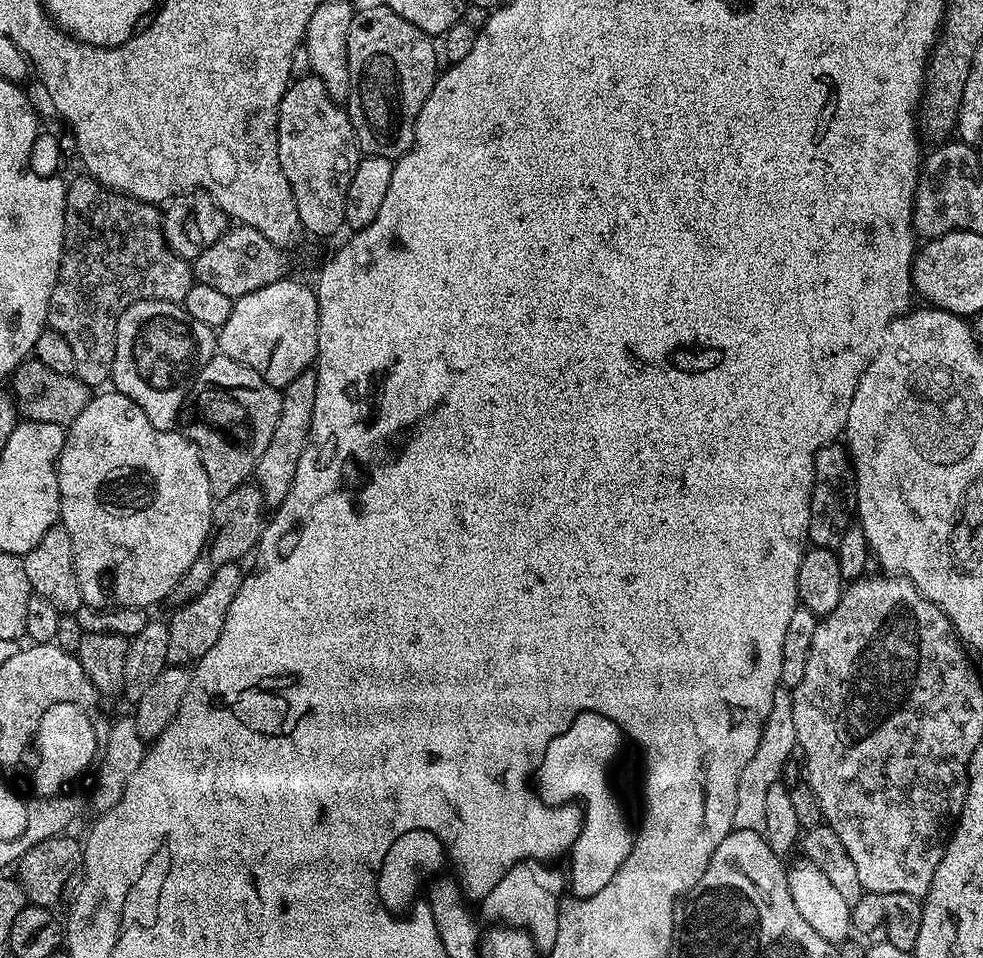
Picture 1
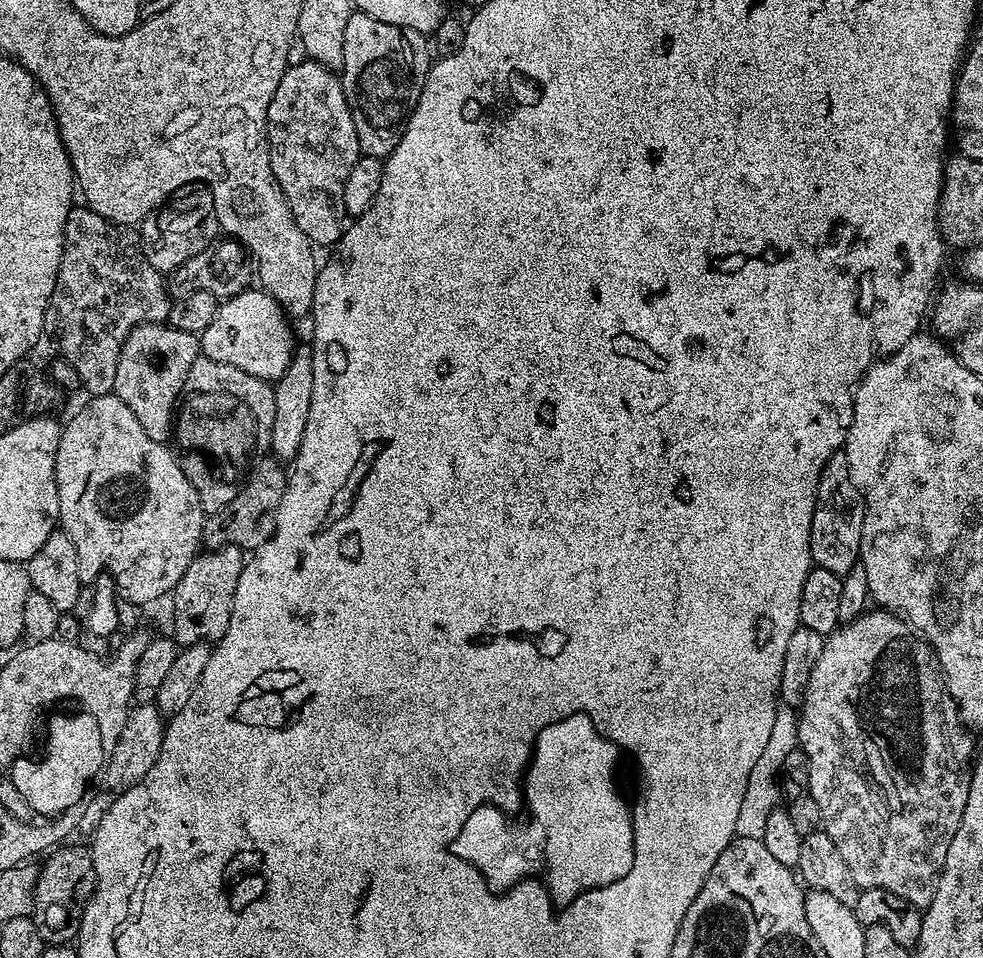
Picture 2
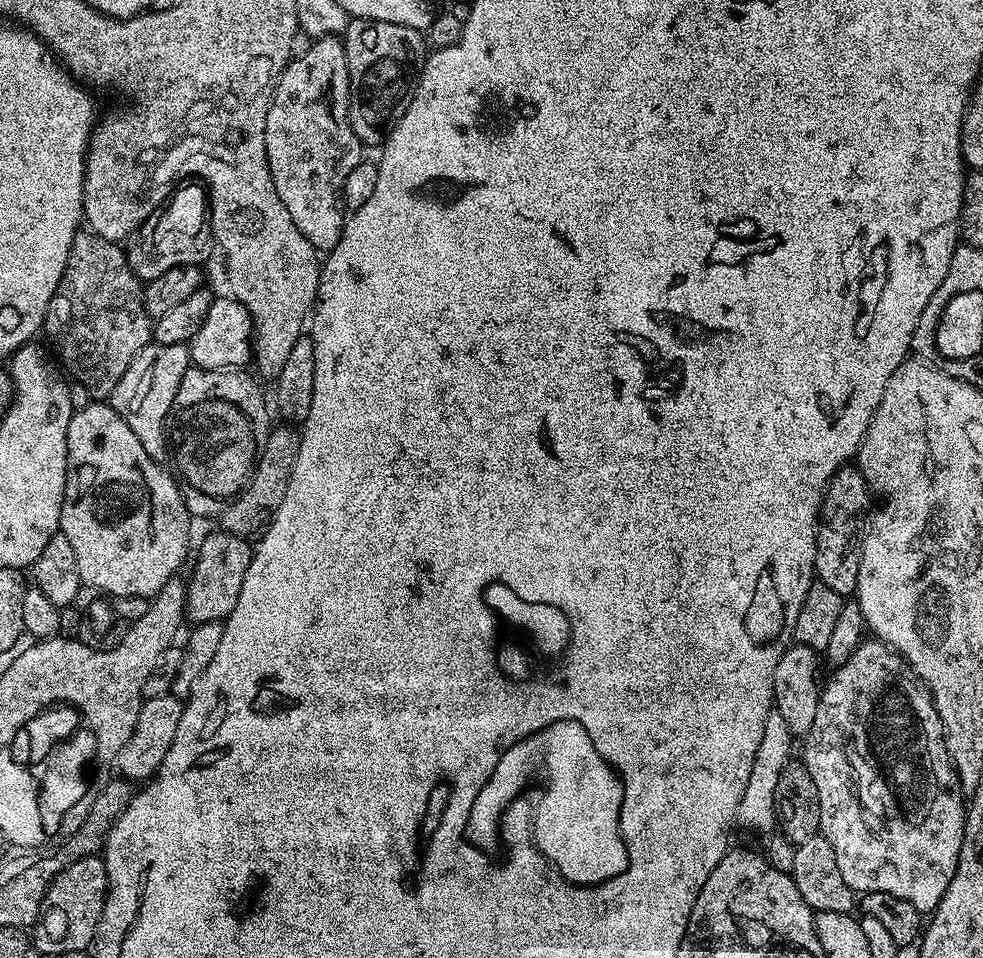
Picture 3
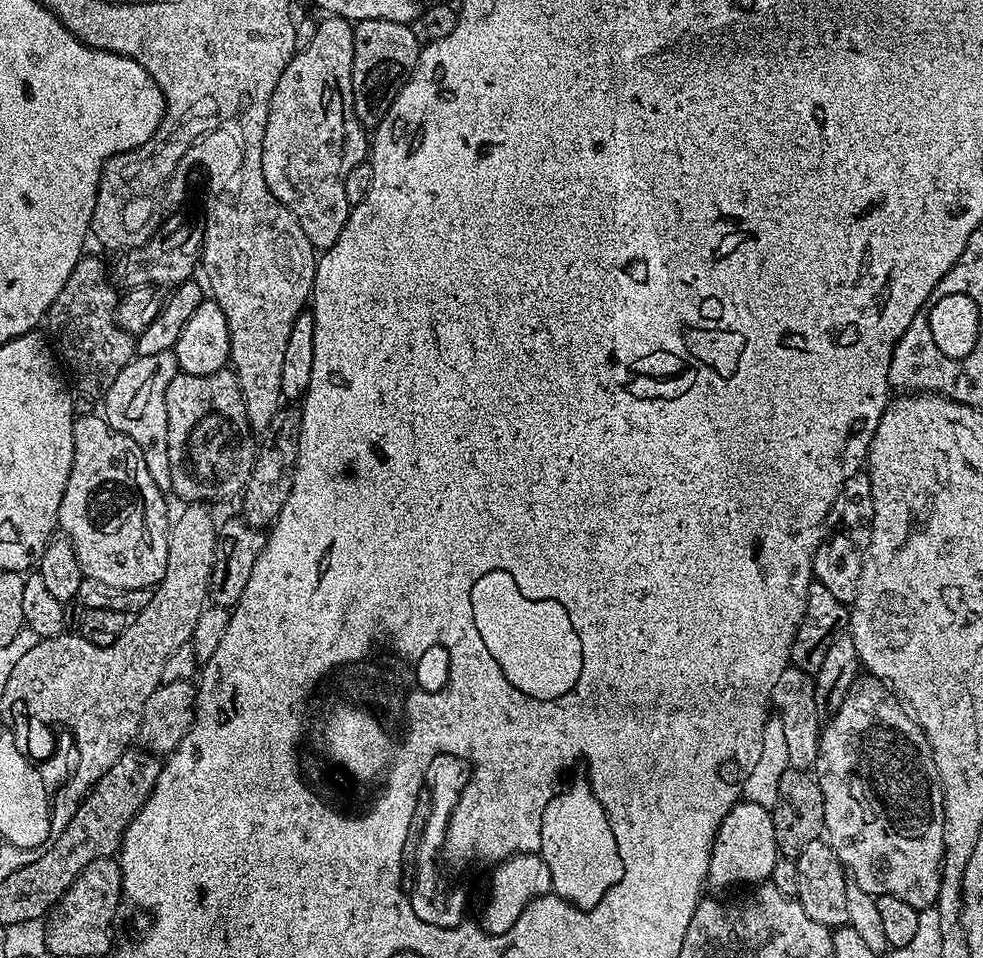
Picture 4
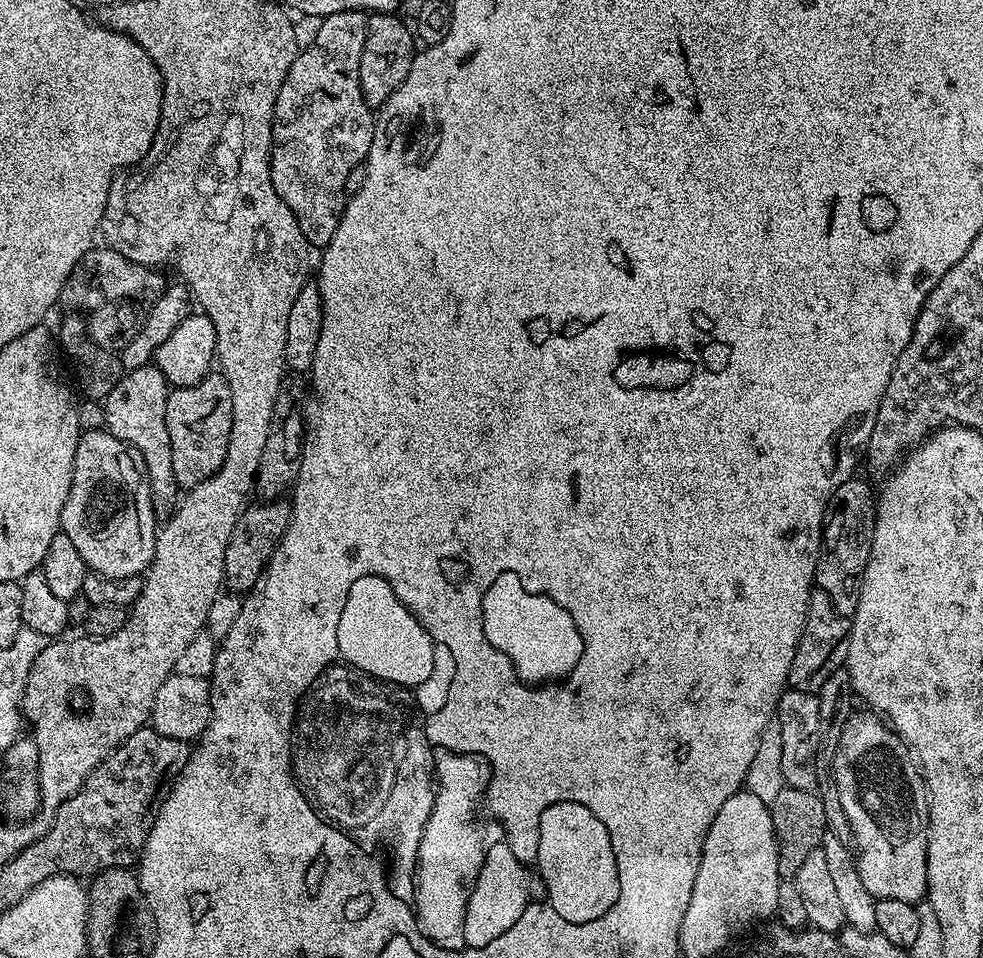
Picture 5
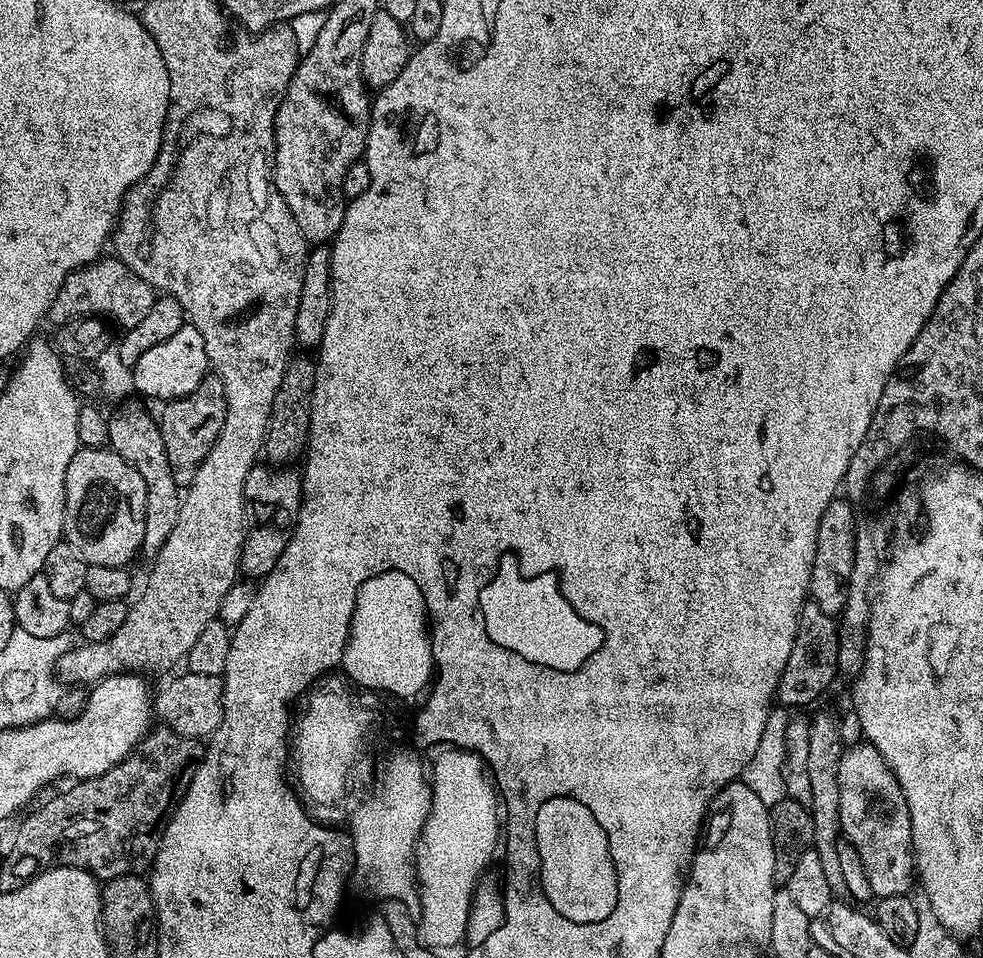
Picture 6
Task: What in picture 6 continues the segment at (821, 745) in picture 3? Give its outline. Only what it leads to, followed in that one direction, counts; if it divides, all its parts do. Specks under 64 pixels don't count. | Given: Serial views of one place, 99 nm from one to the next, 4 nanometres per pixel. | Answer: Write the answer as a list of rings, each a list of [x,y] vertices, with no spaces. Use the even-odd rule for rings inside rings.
[[[859,743],[845,751],[838,766],[840,830],[866,866],[873,897],[903,896],[914,884],[910,810],[898,778],[886,766],[882,754],[873,744]]]

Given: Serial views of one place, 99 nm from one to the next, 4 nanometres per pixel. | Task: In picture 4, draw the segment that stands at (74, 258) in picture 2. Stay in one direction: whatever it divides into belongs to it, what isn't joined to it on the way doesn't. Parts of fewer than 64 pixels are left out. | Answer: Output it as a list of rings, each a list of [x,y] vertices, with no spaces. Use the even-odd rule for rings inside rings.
[[[85,254],[74,266],[70,278],[66,278],[62,294],[54,298],[48,311],[47,331],[63,363],[72,367],[72,372],[76,375],[74,388],[81,396],[105,396],[110,386],[114,386],[118,374],[122,374],[124,367],[136,356],[135,339],[129,332],[122,331],[116,322],[117,299],[118,291],[108,281],[103,262],[96,256]]]

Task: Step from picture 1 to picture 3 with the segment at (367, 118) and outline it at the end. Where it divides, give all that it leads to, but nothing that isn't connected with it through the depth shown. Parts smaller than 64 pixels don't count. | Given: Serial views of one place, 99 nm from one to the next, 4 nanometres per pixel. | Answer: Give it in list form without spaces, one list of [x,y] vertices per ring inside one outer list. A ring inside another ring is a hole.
[[[352,18],[349,19],[348,29],[342,33],[342,39],[344,41],[344,49],[346,50],[346,66],[348,67],[348,117],[350,118],[350,126],[354,130],[356,137],[360,139],[361,145],[383,145],[392,127],[402,118],[402,114],[406,114],[406,110],[412,101],[412,95],[416,92],[416,84],[420,81],[420,72],[424,69],[424,61],[426,59],[425,37],[417,29],[398,26],[394,22],[378,22],[377,20],[357,20]]]

